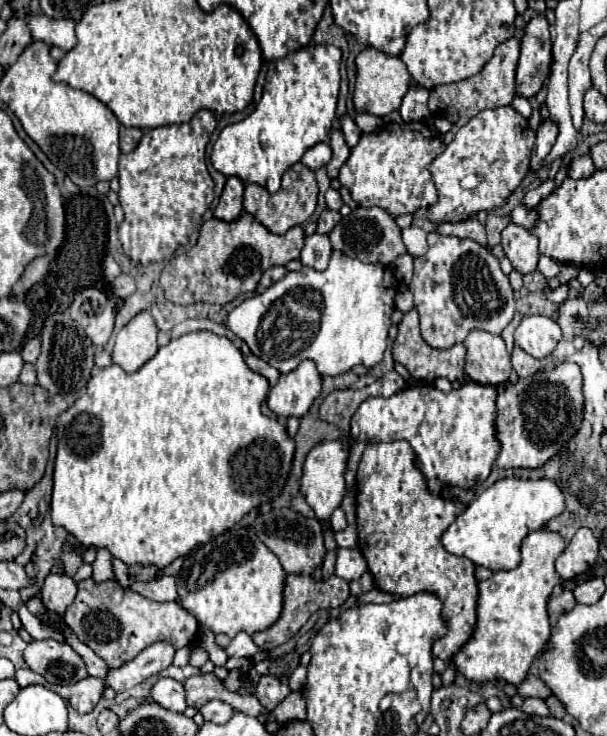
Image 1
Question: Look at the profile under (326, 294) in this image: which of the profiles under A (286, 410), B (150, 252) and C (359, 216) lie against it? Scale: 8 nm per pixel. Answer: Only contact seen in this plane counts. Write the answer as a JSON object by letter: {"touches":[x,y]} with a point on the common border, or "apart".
{"A":{"touches":[302,361]},"B":"apart","C":{"touches":[359,259]}}

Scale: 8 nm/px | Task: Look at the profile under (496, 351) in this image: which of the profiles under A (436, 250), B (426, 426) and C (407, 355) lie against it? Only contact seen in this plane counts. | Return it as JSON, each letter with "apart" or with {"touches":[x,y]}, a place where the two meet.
{"A":{"touches":[483,330]},"B":{"touches":[480,383]},"C":{"touches":[465,359]}}

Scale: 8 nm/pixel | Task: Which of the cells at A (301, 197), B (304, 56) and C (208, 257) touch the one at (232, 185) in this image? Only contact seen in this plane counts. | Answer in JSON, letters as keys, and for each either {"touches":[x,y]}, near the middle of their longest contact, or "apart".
{"A":{"touches":[243,197]},"B":{"touches":[237,177]},"C":{"touches":[230,220]}}

